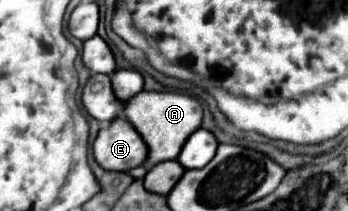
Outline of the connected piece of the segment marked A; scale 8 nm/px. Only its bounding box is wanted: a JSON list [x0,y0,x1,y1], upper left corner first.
[125,91,203,168]

